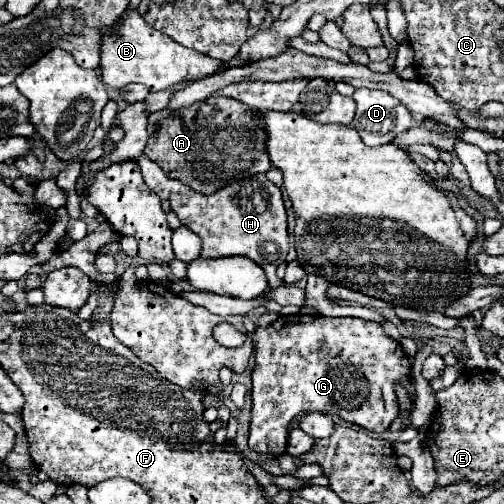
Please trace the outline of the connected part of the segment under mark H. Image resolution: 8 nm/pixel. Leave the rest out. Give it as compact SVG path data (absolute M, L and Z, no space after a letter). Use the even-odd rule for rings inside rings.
M146 156L138 158L138 166L142 168L144 182L150 190L154 190L160 200L170 202L170 210L180 218L182 226L190 228L202 240L200 258L224 258L224 256L246 256L254 260L268 278L268 286L276 288L284 282L276 276L276 268L286 262L288 254L288 222L286 208L282 202L282 192L276 188L266 174L256 174L252 178L238 180L234 184L226 184L220 192L212 196L204 196L192 192L180 180L170 180L160 170L160 166Z

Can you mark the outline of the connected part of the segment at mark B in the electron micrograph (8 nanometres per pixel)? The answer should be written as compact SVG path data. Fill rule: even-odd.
M124 12L120 16L120 26L116 30L116 24L100 28L102 46L100 46L100 70L102 80L108 88L124 88L126 84L138 82L150 88L150 92L166 90L182 80L200 80L220 68L220 60L212 60L210 56L204 56L196 50L184 48L182 44L174 42L166 34L154 30L144 22L144 18L136 12Z

